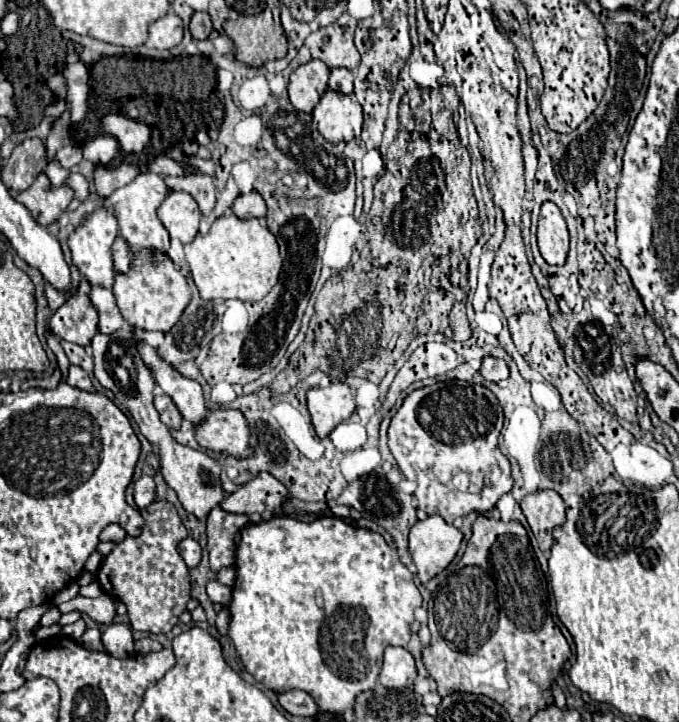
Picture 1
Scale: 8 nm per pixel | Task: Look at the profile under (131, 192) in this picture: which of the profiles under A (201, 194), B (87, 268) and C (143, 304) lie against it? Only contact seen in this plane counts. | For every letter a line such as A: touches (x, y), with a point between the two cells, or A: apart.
A: touches (166, 184)
B: touches (114, 216)
C: touches (152, 248)

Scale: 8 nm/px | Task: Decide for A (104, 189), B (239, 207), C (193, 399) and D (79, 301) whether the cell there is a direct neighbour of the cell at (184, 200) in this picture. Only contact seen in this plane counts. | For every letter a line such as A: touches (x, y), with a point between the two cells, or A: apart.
A: apart
B: apart
C: apart
D: apart

